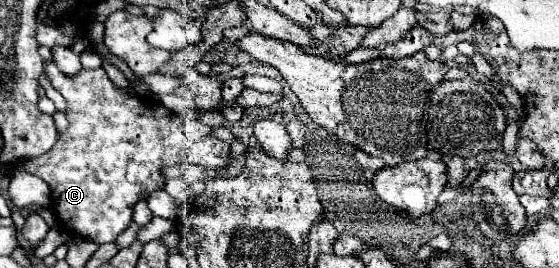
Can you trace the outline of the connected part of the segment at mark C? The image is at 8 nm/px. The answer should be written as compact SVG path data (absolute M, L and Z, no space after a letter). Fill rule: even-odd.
M50 61L46 63L48 77L52 79L54 89L66 99L66 119L68 129L58 135L56 145L30 161L20 163L16 169L28 171L30 175L36 175L44 179L50 185L52 197L54 197L54 211L60 219L62 227L66 231L74 231L96 245L114 243L116 237L132 223L132 211L134 205L140 199L146 199L152 191L162 189L168 179L184 179L190 184L203 181L199 179L197 168L222 169L230 165L230 145L216 139L212 135L212 129L200 123L198 119L186 119L182 121L174 111L166 111L164 105L160 105L154 97L128 97L120 93L112 81L108 79L106 71L94 69L86 71L82 69L76 77L62 77L62 73L56 69L56 65ZM180 165L184 169L182 177L164 177L164 167L176 167Z

